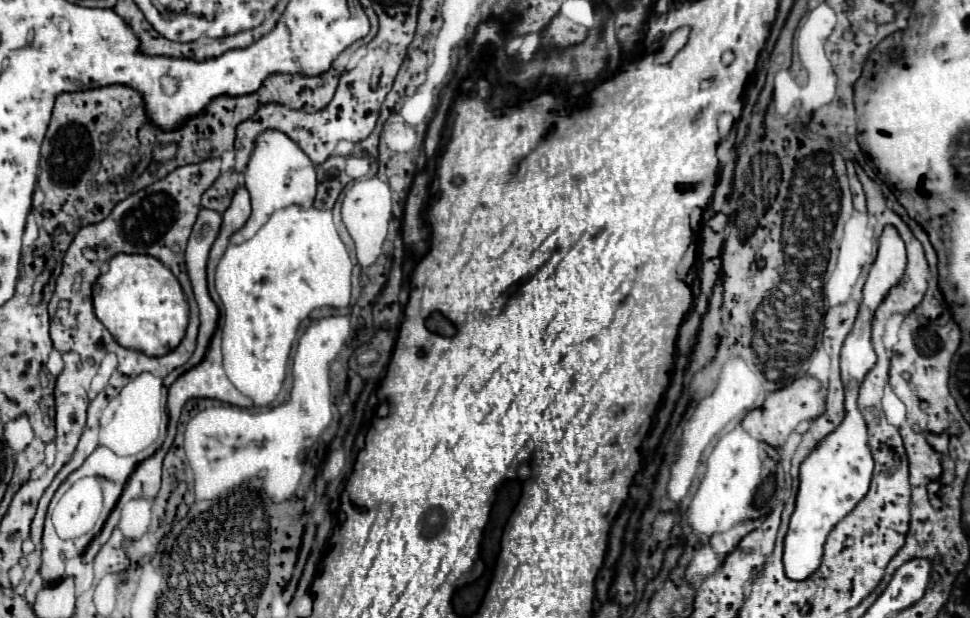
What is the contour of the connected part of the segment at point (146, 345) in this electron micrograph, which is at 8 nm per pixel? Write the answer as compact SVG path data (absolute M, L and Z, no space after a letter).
M116 254L108 262L108 272L98 276L92 298L94 298L94 312L98 320L110 330L116 342L124 348L144 352L146 356L164 356L170 350L174 350L184 338L186 324L188 324L188 302L184 298L182 286L176 280L176 276L154 256Z

